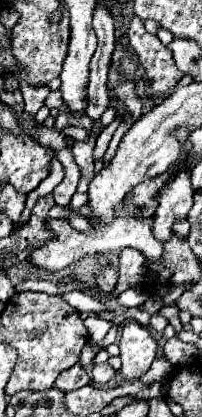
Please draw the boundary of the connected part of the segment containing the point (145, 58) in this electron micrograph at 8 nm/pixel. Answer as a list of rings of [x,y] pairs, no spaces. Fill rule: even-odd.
[[[134,16],[128,30],[130,46],[138,54],[138,62],[144,68],[144,80],[152,92],[168,92],[182,80],[182,72],[176,70],[170,50],[158,40],[156,34],[148,34],[138,16]]]

